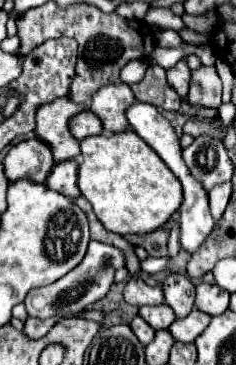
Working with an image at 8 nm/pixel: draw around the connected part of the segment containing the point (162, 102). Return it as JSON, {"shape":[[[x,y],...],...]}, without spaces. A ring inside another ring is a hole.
{"shape":[[[151,65],[145,73],[145,77],[131,85],[135,97],[141,103],[149,103],[157,109],[165,109],[165,111],[177,111],[181,105],[179,95],[169,87],[167,79],[165,79],[165,69],[159,65]]]}

